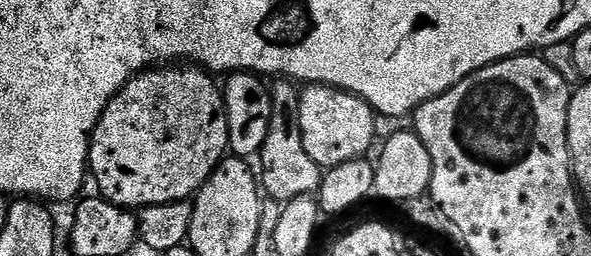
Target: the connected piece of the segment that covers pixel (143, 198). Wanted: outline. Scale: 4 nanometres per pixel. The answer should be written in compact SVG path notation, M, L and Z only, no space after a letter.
M186 63L179 64L177 67L155 67L147 72L134 74L130 82L110 100L108 107L102 112L102 117L98 120L97 127L94 128L94 136L90 139L90 164L88 169L92 174L92 181L98 184L97 192L113 205L123 207L135 207L134 205L145 207L193 198L208 178L213 175L214 169L221 164L230 148L226 106L222 103L222 89L219 82L217 85L213 80L217 81L207 70L201 67L191 67Z

